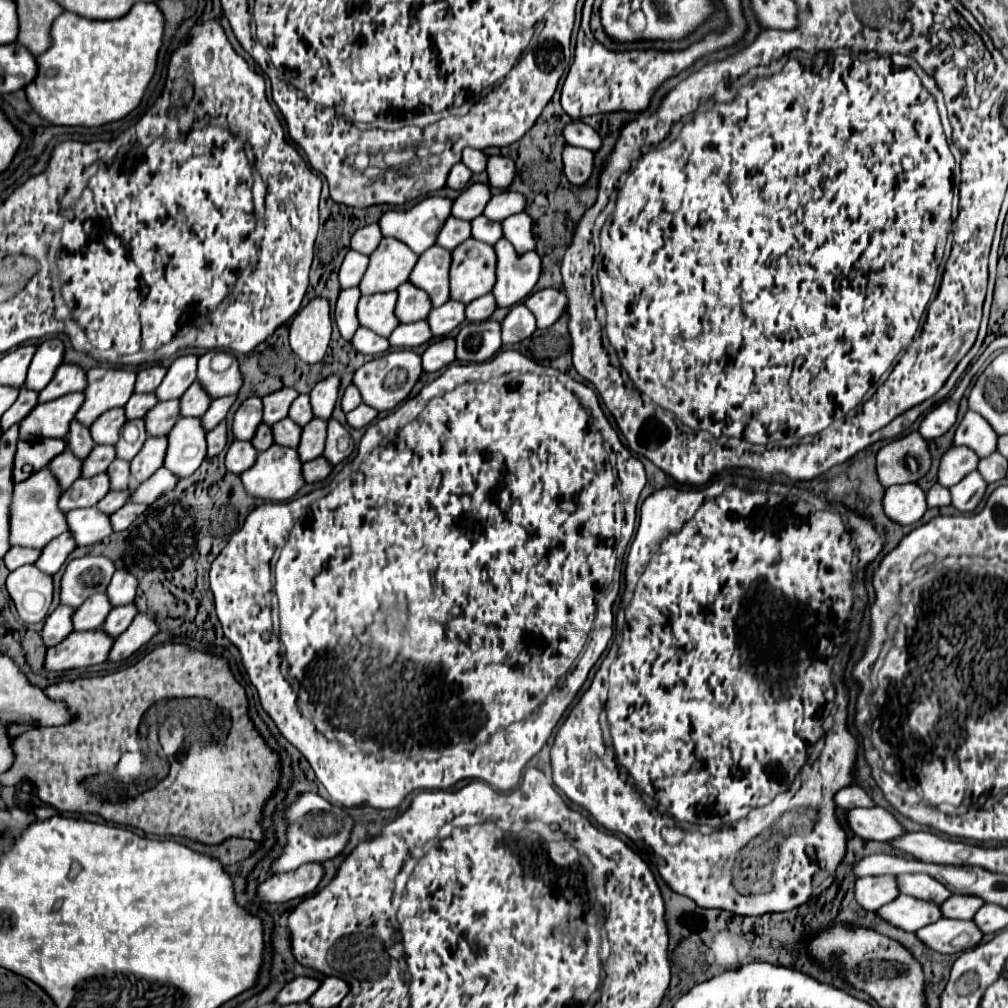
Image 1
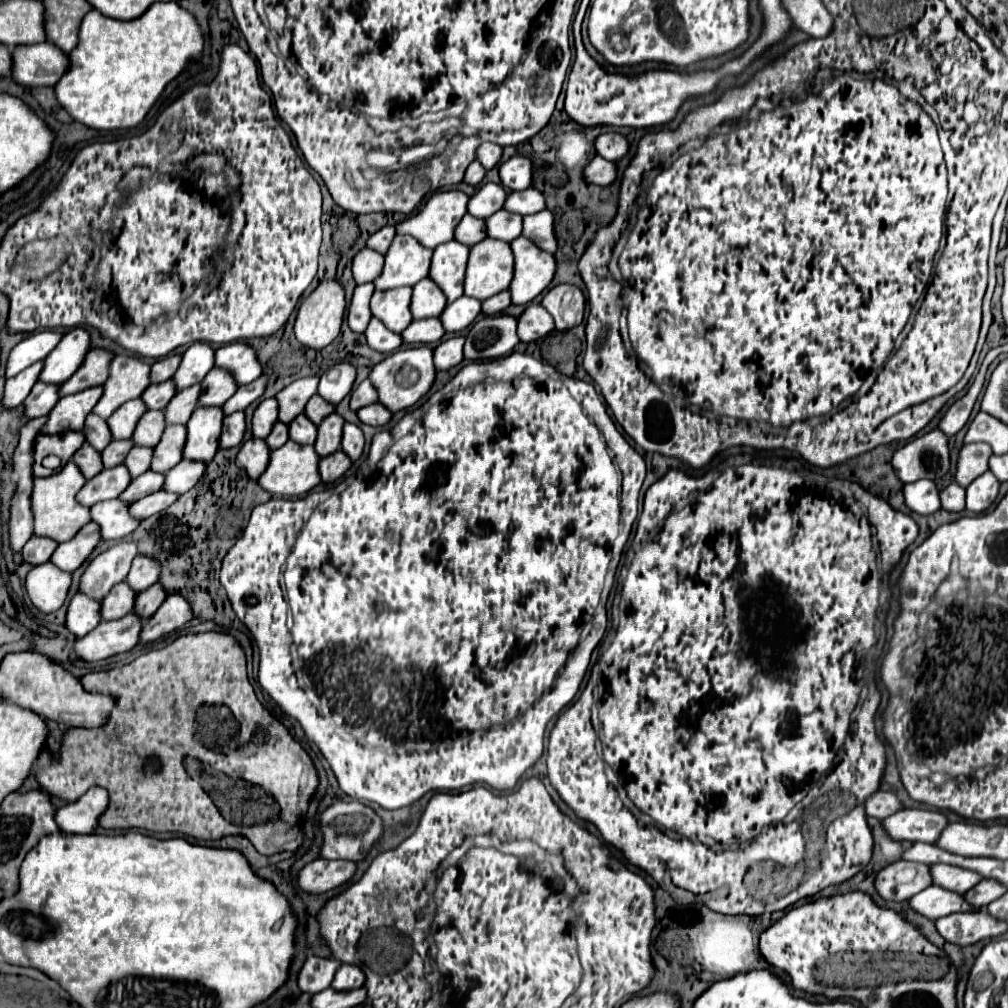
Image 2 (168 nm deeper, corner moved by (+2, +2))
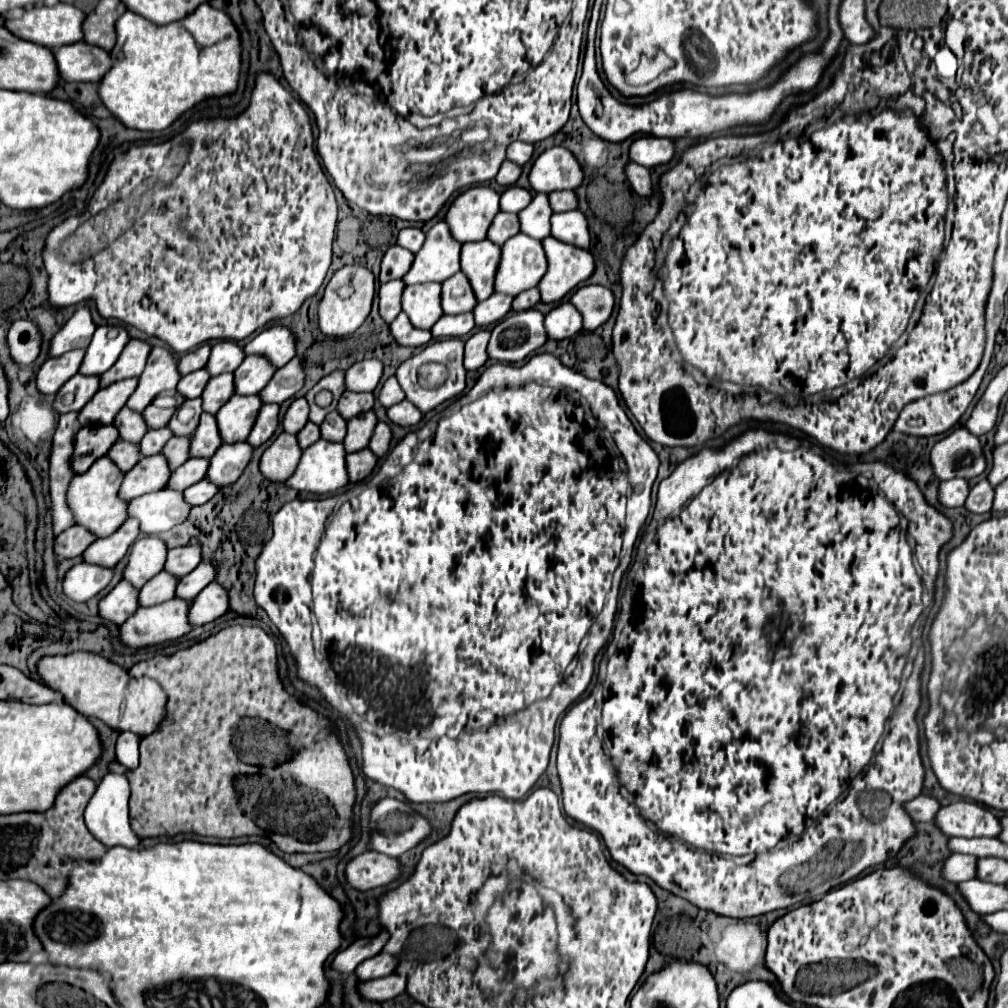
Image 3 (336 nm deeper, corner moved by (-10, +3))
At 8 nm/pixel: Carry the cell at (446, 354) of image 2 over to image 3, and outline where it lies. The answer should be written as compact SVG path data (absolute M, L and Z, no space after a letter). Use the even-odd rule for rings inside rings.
M478 330L466 340L466 352L464 352L466 370L478 370L480 366L486 364L488 340L490 340L490 330Z

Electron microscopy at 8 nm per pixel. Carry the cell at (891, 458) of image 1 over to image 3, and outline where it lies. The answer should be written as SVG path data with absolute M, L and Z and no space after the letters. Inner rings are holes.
M956 428L936 442L930 464L940 480L976 478L986 470L986 456L978 436L972 436L966 428Z

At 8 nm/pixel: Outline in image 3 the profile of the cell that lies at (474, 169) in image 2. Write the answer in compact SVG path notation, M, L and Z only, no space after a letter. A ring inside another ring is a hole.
M504 160L502 168L500 168L498 176L496 176L496 182L502 184L502 186L514 186L516 180L520 178L520 174L522 174L522 166L516 166L514 162Z

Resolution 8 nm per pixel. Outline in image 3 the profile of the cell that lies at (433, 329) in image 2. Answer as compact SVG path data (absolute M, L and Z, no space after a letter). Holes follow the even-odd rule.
M472 312L458 314L458 316L442 316L434 326L432 326L432 336L434 338L460 338L468 334L474 328Z

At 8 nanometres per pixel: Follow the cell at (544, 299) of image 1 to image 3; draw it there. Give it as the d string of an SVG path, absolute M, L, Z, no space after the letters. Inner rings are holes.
M584 286L572 294L570 302L584 316L586 330L596 330L598 326L602 326L614 310L614 294L604 286Z

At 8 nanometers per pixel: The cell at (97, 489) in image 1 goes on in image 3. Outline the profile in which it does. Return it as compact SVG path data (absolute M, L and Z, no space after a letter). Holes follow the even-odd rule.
M164 454L146 456L130 472L126 472L120 488L120 498L134 500L136 496L158 492L166 488L170 476L172 476L172 468L168 466Z

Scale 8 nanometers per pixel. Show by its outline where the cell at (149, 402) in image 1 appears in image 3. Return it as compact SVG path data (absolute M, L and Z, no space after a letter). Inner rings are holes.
M202 368L202 370L196 370L196 372L188 374L188 376L184 376L184 378L180 380L180 384L178 384L178 390L180 390L180 394L186 396L186 398L198 398L198 396L204 392L208 380L210 380L208 370Z

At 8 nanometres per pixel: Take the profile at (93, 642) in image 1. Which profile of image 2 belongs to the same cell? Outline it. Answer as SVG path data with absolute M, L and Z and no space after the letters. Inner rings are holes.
M128 613L116 621L102 621L92 633L74 641L74 657L82 661L100 661L124 651L130 651L138 643L142 619Z

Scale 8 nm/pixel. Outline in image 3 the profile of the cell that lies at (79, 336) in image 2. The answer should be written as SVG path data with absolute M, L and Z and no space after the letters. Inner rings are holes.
M98 326L92 336L92 344L86 348L80 374L104 374L108 368L112 368L112 364L116 364L128 340L128 330L122 326Z

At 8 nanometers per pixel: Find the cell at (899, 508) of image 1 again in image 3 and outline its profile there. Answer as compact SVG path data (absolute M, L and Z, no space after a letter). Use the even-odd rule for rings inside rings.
M952 478L940 484L940 502L946 508L954 508L954 506L964 506L964 500L968 498L970 492L970 484L964 478Z

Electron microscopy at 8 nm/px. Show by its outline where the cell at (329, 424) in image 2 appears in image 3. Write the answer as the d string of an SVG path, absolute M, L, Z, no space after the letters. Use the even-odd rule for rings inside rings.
M364 412L348 420L348 434L344 440L346 452L358 452L368 448L368 438L372 438L372 428L376 428L378 418L374 412Z

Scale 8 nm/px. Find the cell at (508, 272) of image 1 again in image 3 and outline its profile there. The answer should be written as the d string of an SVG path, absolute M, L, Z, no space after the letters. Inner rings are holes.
M554 236L542 240L546 256L548 256L548 272L540 280L538 288L542 294L542 302L558 302L578 284L586 282L594 272L592 252L576 248L572 244L564 244Z

